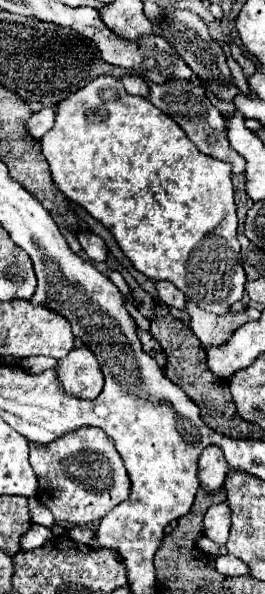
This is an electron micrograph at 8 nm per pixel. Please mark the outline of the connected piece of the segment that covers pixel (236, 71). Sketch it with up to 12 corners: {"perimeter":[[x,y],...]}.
{"perimeter":[[219,43],[236,86],[248,97],[249,86],[242,68],[232,58],[229,45]]}

